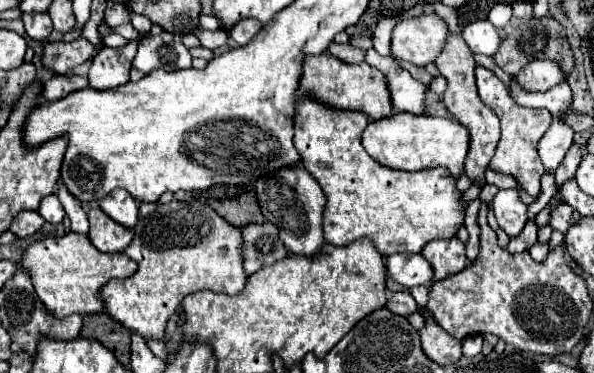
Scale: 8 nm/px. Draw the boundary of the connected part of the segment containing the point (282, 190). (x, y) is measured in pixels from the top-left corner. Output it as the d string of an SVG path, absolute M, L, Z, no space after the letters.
M284 168L276 174L278 176L264 176L256 182L256 194L262 214L268 222L278 226L282 242L292 254L314 256L324 244L322 212L326 206L326 196L320 184L304 168Z

